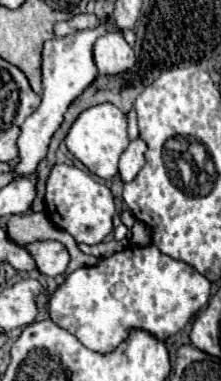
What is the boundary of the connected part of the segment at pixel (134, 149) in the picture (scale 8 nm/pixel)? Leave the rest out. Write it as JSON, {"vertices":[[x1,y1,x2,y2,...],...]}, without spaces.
{"vertices":[[138,136,134,138,120,158,120,176,124,182,130,182,146,162,146,142]]}

